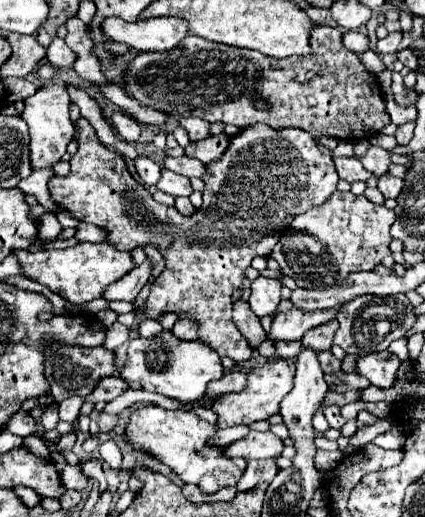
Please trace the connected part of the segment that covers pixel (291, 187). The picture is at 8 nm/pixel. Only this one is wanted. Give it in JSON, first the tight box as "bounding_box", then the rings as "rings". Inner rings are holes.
{"bounding_box":[48,118,338,362],"rings":[[[80,118],[80,120],[78,120],[78,126],[80,126],[78,152],[70,158],[70,166],[72,166],[72,168],[70,168],[70,174],[64,176],[62,182],[48,182],[48,190],[50,190],[52,200],[54,200],[60,208],[64,208],[68,214],[72,214],[76,220],[80,220],[80,222],[90,222],[90,224],[100,226],[102,230],[106,230],[106,232],[108,232],[108,242],[110,242],[112,246],[116,246],[118,250],[132,252],[132,250],[138,248],[138,246],[154,244],[154,246],[162,252],[162,256],[166,258],[166,266],[164,266],[162,274],[156,278],[156,282],[152,284],[150,296],[148,296],[148,300],[146,300],[146,308],[148,308],[148,310],[146,310],[146,318],[154,318],[154,320],[156,320],[156,318],[160,318],[160,316],[166,314],[166,312],[176,312],[180,318],[190,316],[192,320],[198,320],[198,340],[200,340],[200,342],[208,344],[208,346],[210,346],[212,350],[216,350],[220,356],[230,356],[234,362],[244,362],[244,360],[248,360],[250,354],[252,354],[252,348],[248,346],[246,338],[238,332],[238,328],[236,328],[234,322],[232,322],[232,294],[234,294],[234,290],[238,290],[238,288],[242,286],[244,270],[250,266],[252,258],[256,258],[256,256],[270,256],[270,252],[272,252],[272,248],[276,246],[280,234],[284,234],[284,230],[288,230],[292,218],[296,218],[298,214],[302,214],[304,210],[308,210],[308,208],[312,208],[312,206],[324,204],[324,202],[328,200],[328,196],[336,190],[338,174],[336,174],[336,168],[334,168],[334,162],[332,162],[332,152],[330,152],[326,146],[322,146],[312,134],[308,134],[308,132],[304,132],[304,130],[296,130],[296,128],[276,130],[276,128],[270,128],[270,126],[266,126],[266,124],[246,126],[244,130],[238,130],[238,132],[232,136],[232,142],[228,144],[228,150],[222,154],[222,158],[216,160],[216,162],[212,162],[212,164],[208,164],[208,174],[204,174],[204,178],[202,178],[202,180],[204,180],[204,204],[202,204],[202,208],[196,210],[192,216],[182,216],[182,214],[178,214],[178,210],[176,210],[174,206],[164,206],[164,204],[154,202],[152,194],[150,194],[142,184],[138,184],[138,182],[130,176],[130,172],[126,170],[126,164],[124,164],[122,156],[116,154],[114,150],[106,148],[104,144],[100,144],[100,140],[98,140],[94,128],[90,126],[90,122],[88,122],[86,118]]]}

